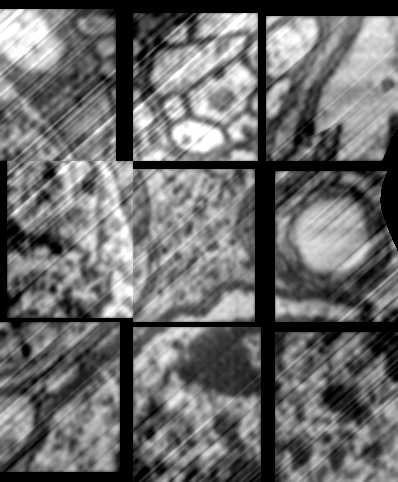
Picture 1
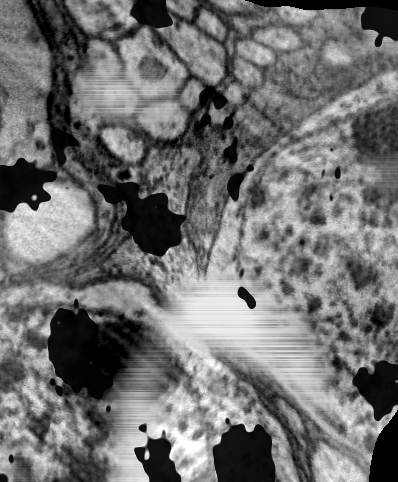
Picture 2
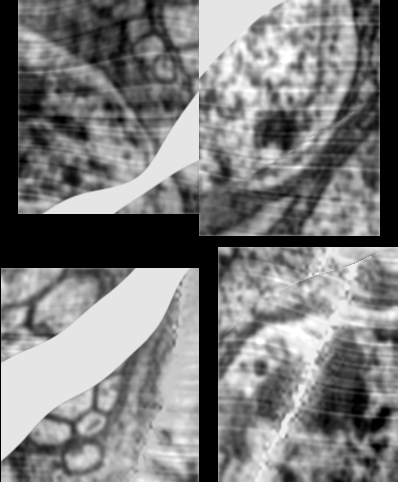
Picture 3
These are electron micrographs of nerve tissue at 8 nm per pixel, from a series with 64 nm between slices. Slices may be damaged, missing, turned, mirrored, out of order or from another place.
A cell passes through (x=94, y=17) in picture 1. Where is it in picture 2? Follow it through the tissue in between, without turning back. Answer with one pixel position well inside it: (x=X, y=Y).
(x=283, y=40)

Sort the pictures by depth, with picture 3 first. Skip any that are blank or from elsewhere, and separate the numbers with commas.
3, 2, 1

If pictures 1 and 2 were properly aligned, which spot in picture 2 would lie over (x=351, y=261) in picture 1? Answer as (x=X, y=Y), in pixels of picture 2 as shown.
(x=18, y=243)

